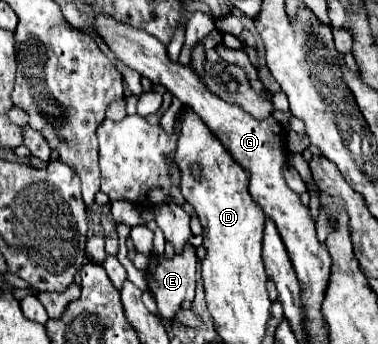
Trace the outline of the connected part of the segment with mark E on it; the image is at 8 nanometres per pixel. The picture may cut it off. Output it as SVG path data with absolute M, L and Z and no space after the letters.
M186 245L182 255L174 255L172 259L152 259L146 277L150 283L150 291L158 303L158 313L172 321L180 311L184 301L194 301L196 287L196 249Z

